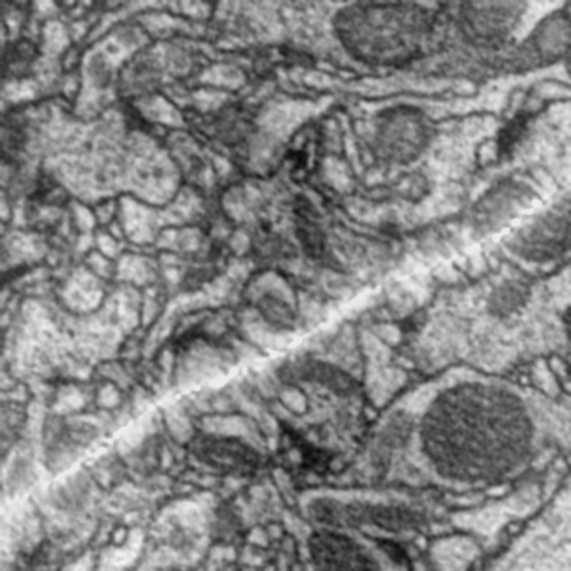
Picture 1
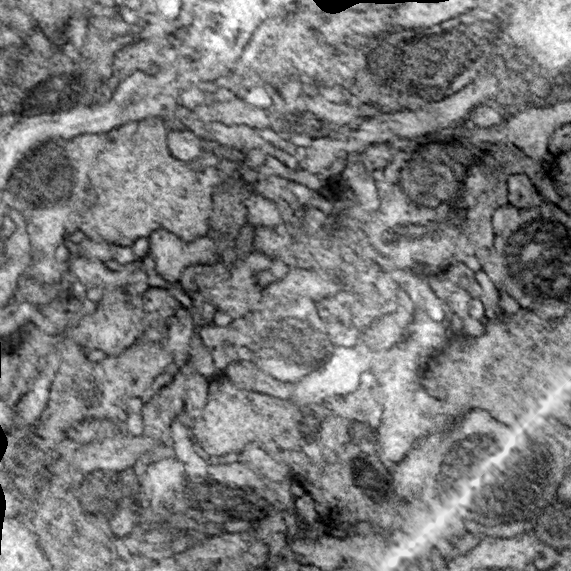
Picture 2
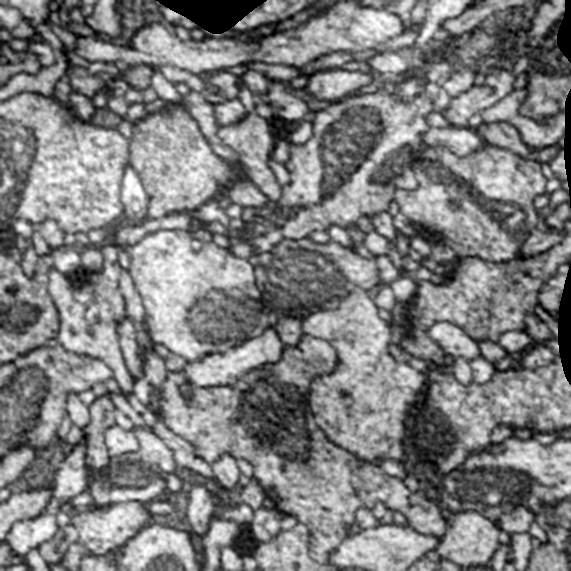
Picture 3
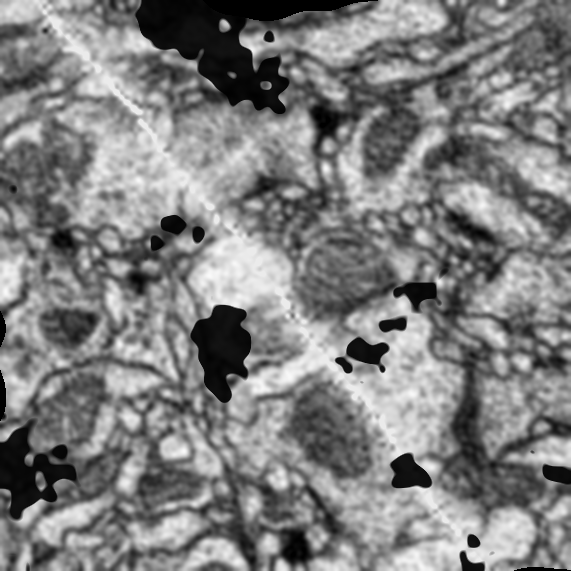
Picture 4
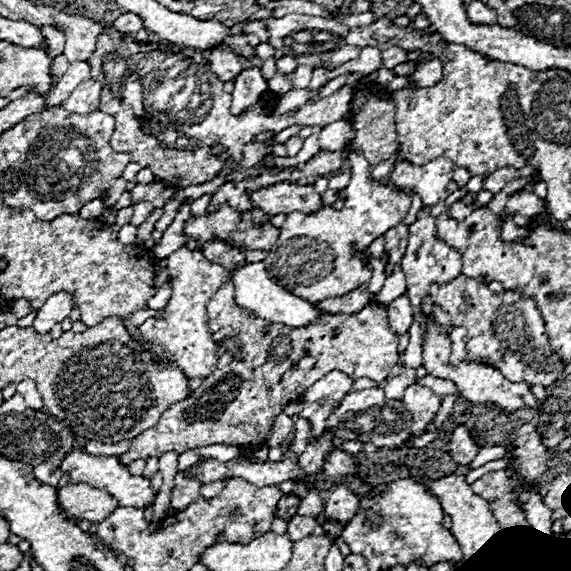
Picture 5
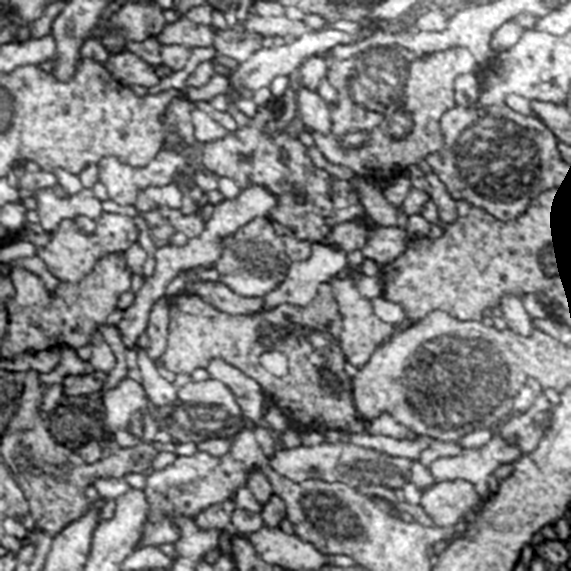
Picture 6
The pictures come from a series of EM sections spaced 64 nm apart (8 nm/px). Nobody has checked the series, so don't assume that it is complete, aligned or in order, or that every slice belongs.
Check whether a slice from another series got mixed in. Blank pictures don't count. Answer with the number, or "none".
none

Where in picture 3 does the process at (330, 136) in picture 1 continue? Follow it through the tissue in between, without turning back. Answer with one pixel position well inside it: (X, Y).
(332, 85)

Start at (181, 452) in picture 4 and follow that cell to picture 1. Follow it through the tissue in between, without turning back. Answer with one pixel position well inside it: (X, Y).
(138, 442)

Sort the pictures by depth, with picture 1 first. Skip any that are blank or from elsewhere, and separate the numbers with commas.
1, 6, 2, 5, 3, 4

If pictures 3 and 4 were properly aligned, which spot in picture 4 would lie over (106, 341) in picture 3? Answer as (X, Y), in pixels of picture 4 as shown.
(161, 350)

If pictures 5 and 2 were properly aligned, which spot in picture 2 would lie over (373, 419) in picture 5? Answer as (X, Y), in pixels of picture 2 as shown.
(214, 494)

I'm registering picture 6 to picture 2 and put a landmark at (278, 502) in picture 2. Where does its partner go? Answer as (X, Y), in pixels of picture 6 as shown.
(246, 417)

